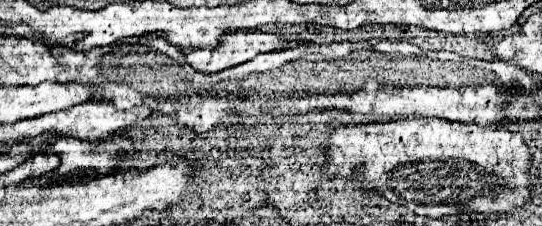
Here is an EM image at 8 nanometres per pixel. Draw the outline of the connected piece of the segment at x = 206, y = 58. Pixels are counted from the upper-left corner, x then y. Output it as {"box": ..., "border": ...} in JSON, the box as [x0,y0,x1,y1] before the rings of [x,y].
{"box":[187,31,305,73],"border":[[[237,31],[221,39],[215,49],[193,49],[187,53],[187,63],[203,73],[221,71],[245,61],[251,61],[257,53],[267,51],[281,51],[305,41],[285,39],[275,33],[261,33],[261,31]]]}

